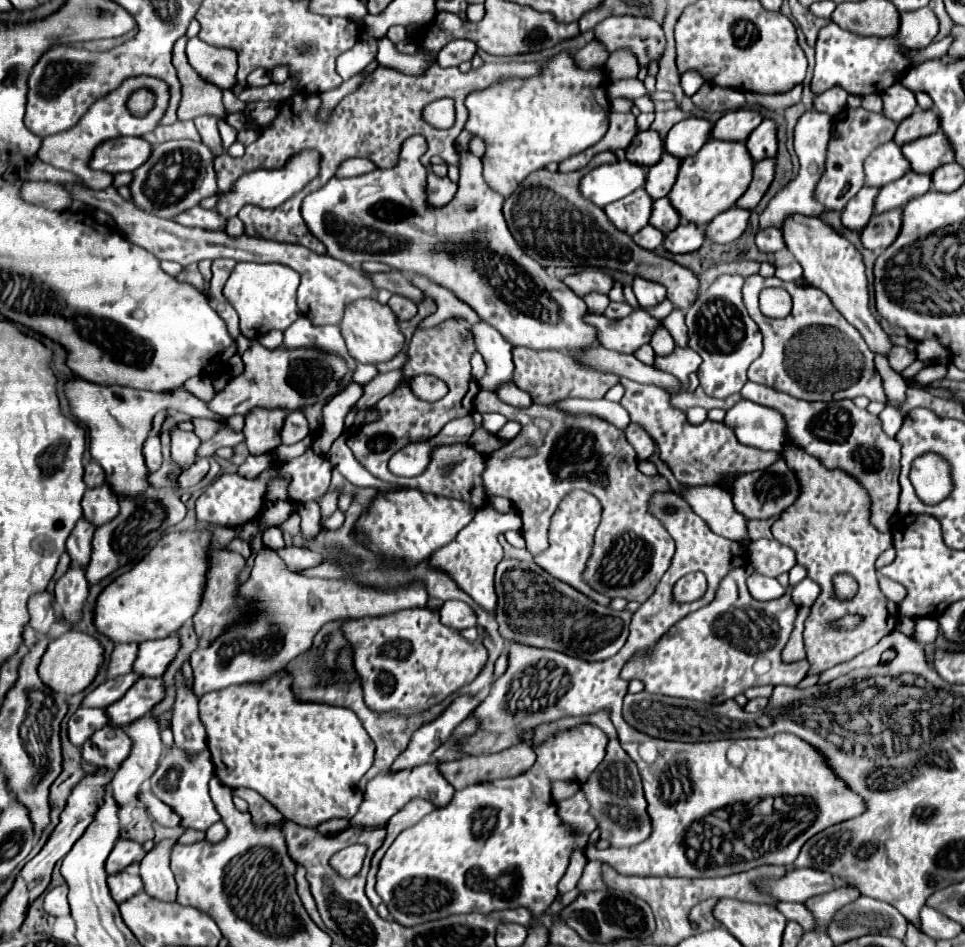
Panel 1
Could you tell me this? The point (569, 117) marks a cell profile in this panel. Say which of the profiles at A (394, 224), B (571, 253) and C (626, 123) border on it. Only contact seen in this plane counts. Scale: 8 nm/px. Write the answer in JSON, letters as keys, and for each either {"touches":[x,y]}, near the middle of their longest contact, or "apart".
{"A":{"touches":[486,180]},"B":{"touches":[523,179]},"C":{"touches":[604,132]}}

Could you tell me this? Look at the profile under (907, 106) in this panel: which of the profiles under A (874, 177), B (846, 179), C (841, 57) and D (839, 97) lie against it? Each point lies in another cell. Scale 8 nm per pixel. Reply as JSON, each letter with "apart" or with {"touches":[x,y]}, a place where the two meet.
{"A":"apart","B":{"touches":[891,119]},"C":{"touches":[889,87]},"D":"apart"}

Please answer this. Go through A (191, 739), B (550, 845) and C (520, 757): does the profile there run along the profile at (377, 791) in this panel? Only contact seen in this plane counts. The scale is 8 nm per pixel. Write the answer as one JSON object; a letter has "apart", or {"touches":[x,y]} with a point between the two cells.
{"A":"apart","B":{"touches":[448,802]},"C":{"touches":[445,777]}}

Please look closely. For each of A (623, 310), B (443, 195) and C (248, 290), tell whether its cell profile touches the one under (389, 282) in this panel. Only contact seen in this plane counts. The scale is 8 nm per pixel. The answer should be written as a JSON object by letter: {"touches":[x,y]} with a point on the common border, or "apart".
{"A":"apart","B":"apart","C":"apart"}

